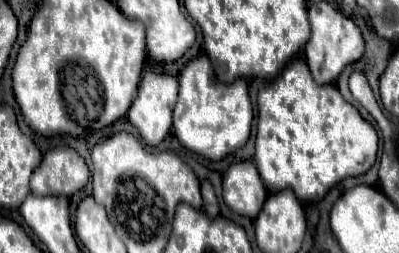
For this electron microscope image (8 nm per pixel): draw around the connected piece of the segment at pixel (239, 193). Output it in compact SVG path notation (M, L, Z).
M253 161L233 163L223 175L223 201L239 215L255 219L267 199L263 181Z

